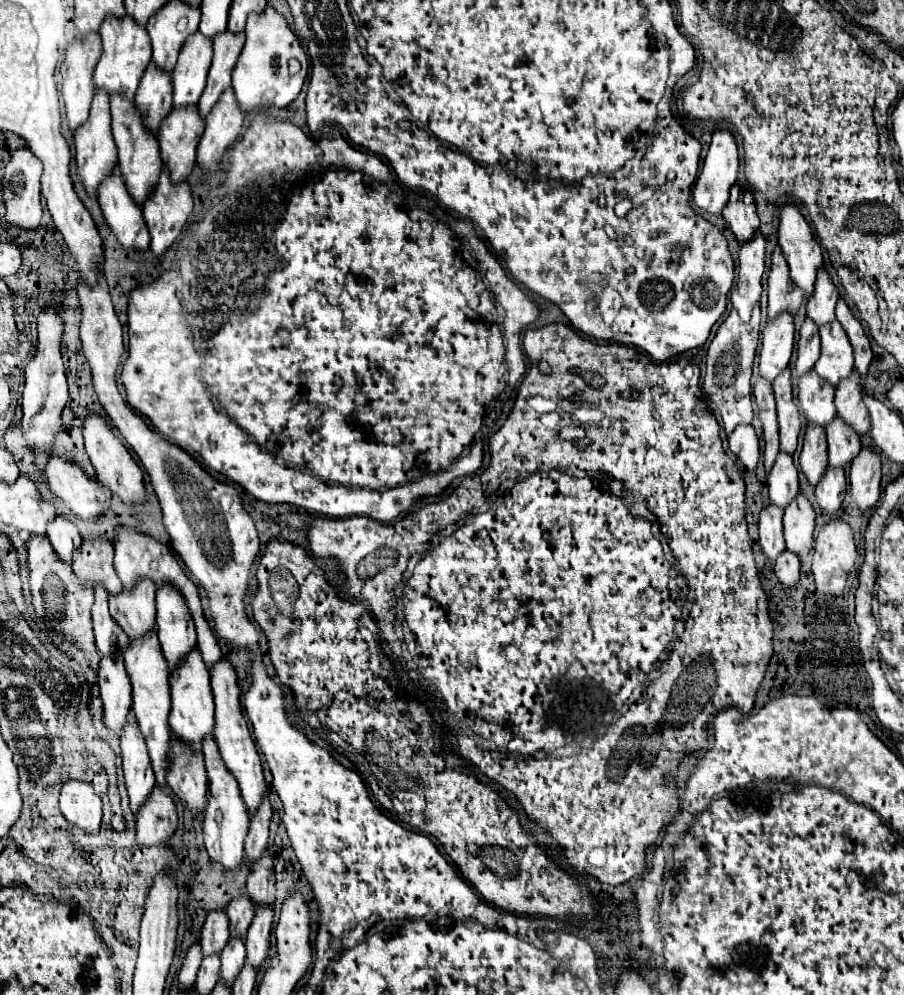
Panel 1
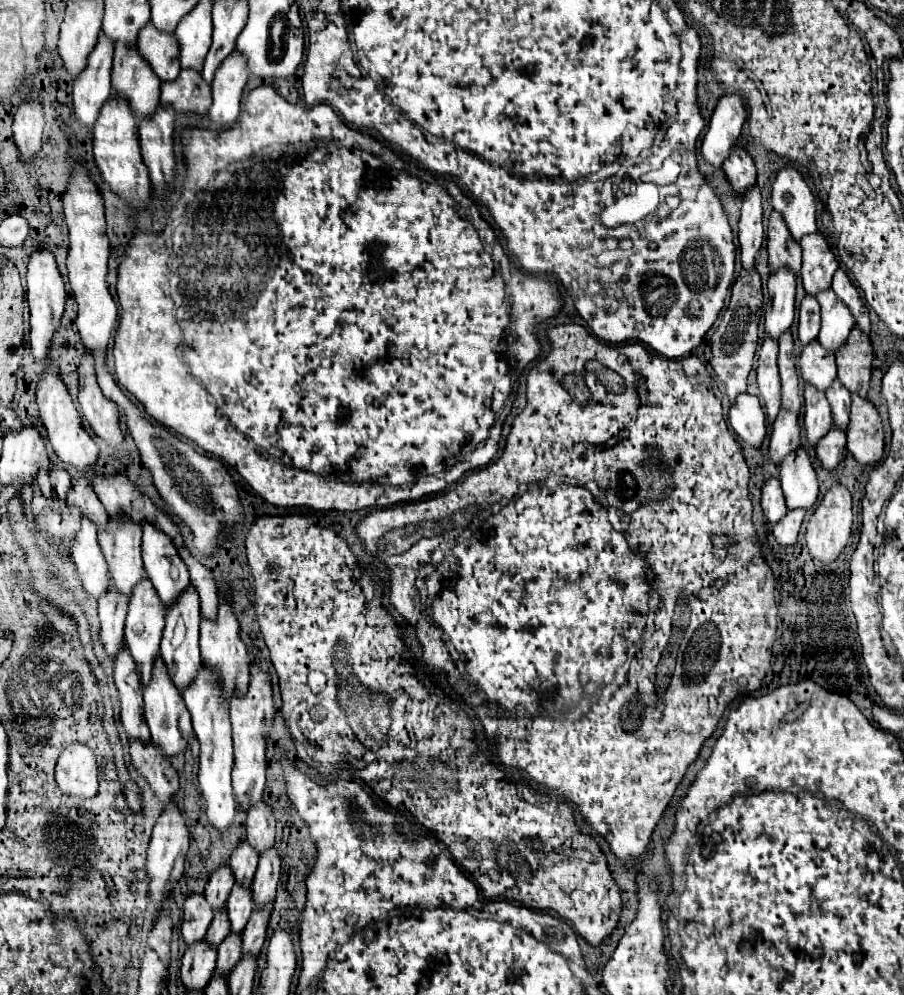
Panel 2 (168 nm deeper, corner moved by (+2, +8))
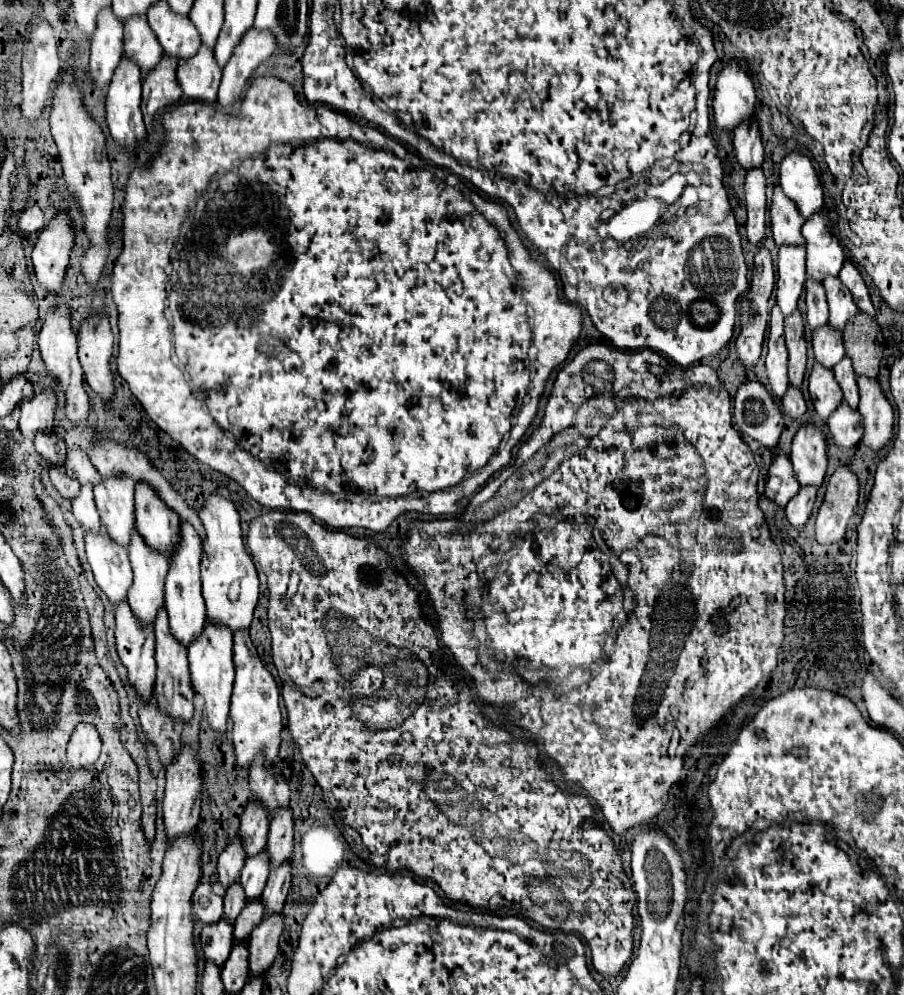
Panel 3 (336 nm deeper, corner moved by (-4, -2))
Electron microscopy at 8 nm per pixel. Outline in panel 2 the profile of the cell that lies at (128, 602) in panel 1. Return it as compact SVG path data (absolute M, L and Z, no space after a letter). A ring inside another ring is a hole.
M109 520L107 530L99 534L99 546L107 560L113 586L131 600L133 588L145 578L141 560L141 526L133 522L115 524Z

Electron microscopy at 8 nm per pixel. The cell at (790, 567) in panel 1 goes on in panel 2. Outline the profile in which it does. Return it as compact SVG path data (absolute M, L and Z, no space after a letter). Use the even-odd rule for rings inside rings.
M793 510L793 512L787 512L787 516L777 522L777 526L773 526L773 536L777 544L793 546L797 542L803 516L805 516L803 510Z

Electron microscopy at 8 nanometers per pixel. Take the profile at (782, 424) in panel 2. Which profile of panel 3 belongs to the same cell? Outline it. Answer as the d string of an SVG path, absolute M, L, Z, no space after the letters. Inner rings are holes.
M789 384L787 394L781 398L781 406L789 418L801 418L805 414L805 398L801 388Z

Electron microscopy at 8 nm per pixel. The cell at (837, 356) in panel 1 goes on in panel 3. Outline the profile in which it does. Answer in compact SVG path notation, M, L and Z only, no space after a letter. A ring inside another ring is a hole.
M839 276L835 278L827 278L827 282L823 282L825 292L827 292L827 302L829 302L829 324L835 328L843 328L845 322L857 314L857 306L851 298L851 292L841 284Z

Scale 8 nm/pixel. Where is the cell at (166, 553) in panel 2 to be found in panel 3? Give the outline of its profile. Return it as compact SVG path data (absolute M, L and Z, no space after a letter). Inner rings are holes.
M137 482L135 486L135 518L135 526L145 542L171 558L179 544L179 516L173 510L167 510L155 490L143 486L143 482Z

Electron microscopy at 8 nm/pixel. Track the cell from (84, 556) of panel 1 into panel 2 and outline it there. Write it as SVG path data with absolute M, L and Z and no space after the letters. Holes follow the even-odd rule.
M77 480L71 496L67 496L69 506L77 508L81 516L89 516L89 520L95 524L97 530L105 530L107 524L107 512L103 508L103 504L99 502L97 494L93 492L93 486L87 480Z

